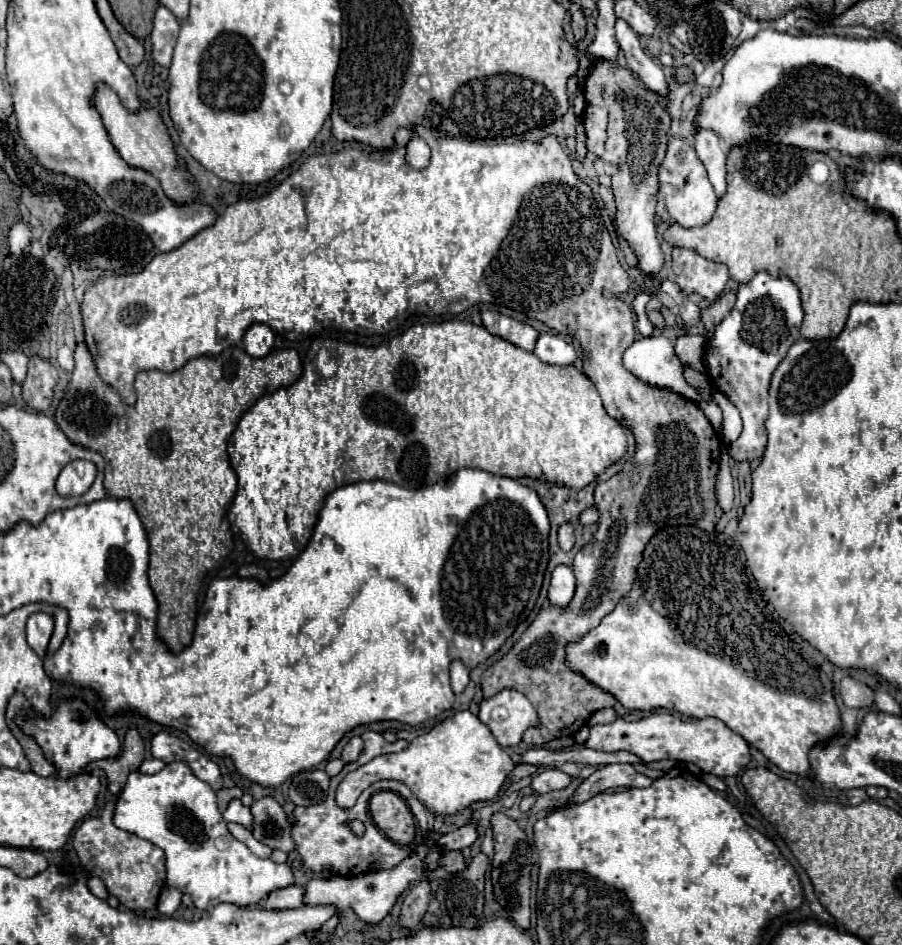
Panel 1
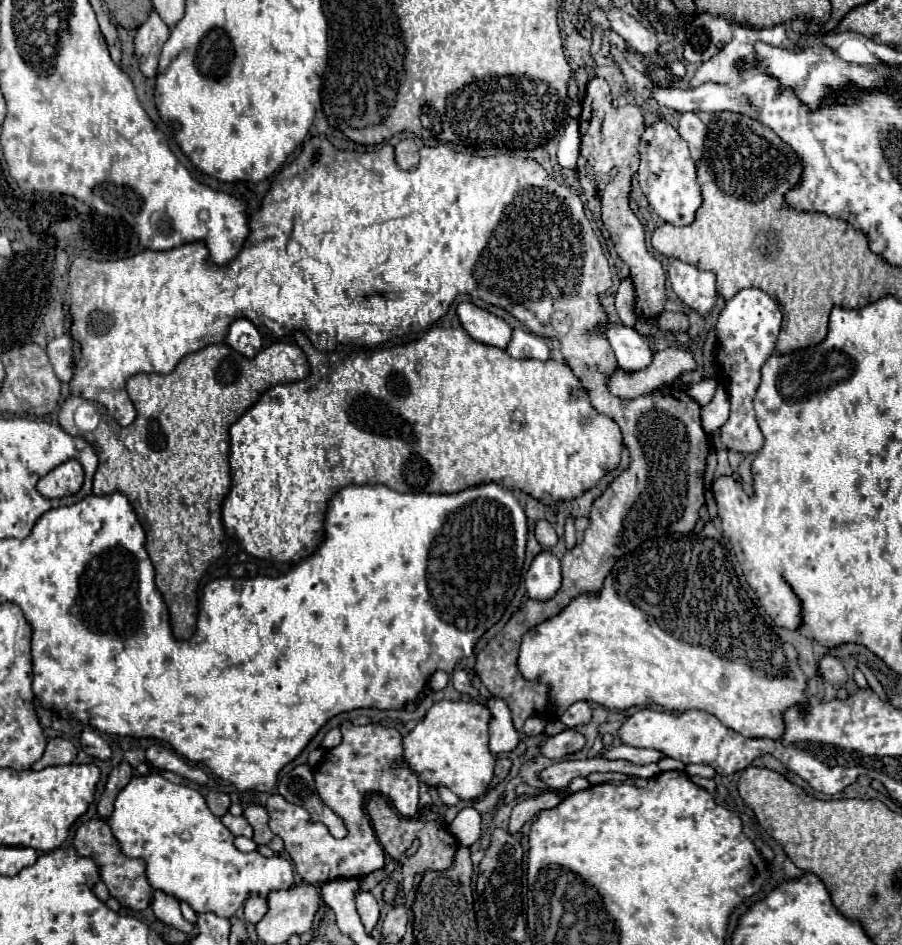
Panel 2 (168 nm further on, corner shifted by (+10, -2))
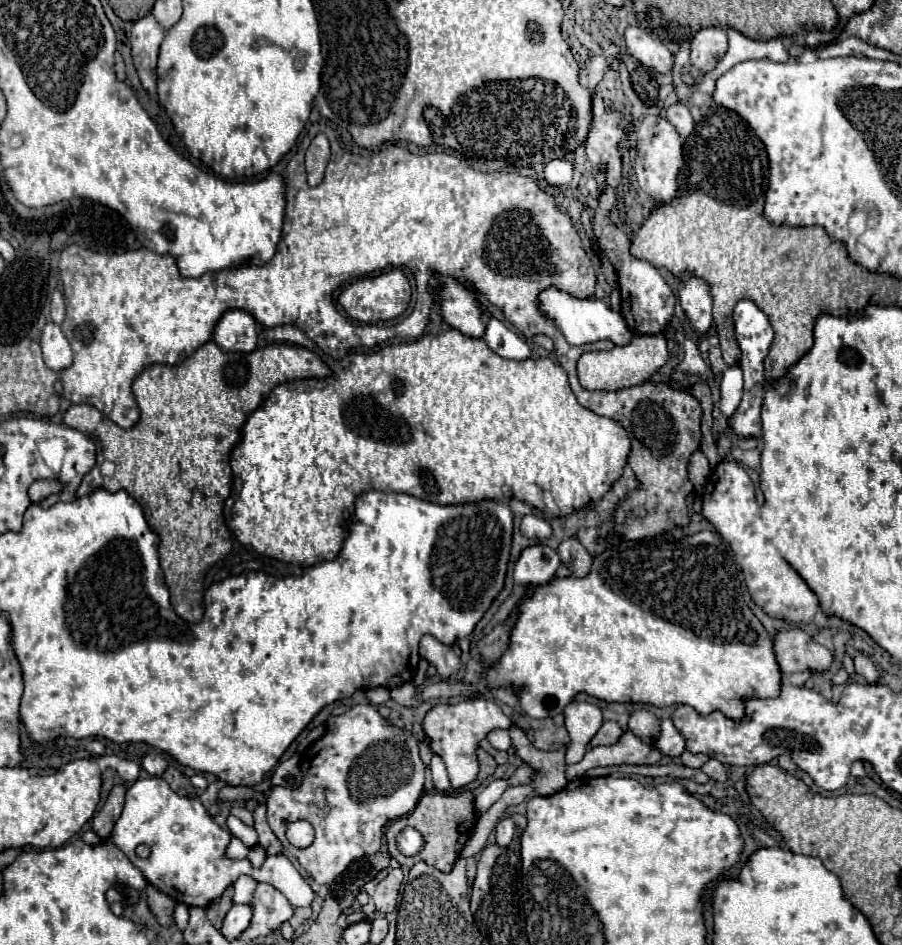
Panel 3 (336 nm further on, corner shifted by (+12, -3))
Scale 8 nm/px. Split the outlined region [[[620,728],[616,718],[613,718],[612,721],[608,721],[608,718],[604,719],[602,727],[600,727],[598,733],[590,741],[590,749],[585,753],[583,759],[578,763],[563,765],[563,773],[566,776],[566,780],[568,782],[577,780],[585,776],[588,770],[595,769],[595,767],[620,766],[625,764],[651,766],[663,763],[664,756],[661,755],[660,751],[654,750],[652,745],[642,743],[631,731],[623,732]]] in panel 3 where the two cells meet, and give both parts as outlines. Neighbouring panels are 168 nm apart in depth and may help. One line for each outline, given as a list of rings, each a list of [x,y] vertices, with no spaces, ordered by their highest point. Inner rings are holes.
[[[608,718],[604,719],[602,727],[590,741],[589,748],[614,745],[623,733],[623,730],[620,728],[616,718],[613,718],[612,721],[608,721]]]
[[[631,731],[622,733],[614,745],[592,747],[585,753],[580,762],[564,764],[563,773],[566,780],[574,781],[585,776],[586,772],[595,767],[613,765],[651,766],[661,764],[664,756],[654,750],[652,745],[642,743]]]

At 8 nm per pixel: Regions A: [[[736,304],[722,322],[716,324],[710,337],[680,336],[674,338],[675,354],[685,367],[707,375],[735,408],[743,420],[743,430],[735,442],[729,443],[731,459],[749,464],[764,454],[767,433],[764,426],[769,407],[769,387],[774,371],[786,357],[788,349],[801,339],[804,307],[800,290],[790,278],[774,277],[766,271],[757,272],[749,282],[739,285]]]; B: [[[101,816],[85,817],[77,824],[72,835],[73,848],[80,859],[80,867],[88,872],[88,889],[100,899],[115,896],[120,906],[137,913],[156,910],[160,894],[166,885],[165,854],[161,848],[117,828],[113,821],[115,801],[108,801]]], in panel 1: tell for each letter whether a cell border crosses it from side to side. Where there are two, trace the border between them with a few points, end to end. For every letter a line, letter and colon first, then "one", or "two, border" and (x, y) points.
A: two, border (707, 337), (702, 358), (707, 374)
B: two, border (89, 875), (94, 873), (104, 884), (109, 894)

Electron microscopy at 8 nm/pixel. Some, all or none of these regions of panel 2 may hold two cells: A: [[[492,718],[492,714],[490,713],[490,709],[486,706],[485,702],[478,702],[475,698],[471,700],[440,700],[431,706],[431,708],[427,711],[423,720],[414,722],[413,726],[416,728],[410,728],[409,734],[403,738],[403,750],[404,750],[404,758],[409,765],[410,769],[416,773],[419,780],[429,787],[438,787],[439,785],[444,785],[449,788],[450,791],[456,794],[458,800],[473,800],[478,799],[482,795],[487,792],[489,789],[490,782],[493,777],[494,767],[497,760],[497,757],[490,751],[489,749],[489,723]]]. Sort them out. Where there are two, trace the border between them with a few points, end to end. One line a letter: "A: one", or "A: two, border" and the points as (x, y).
A: one

